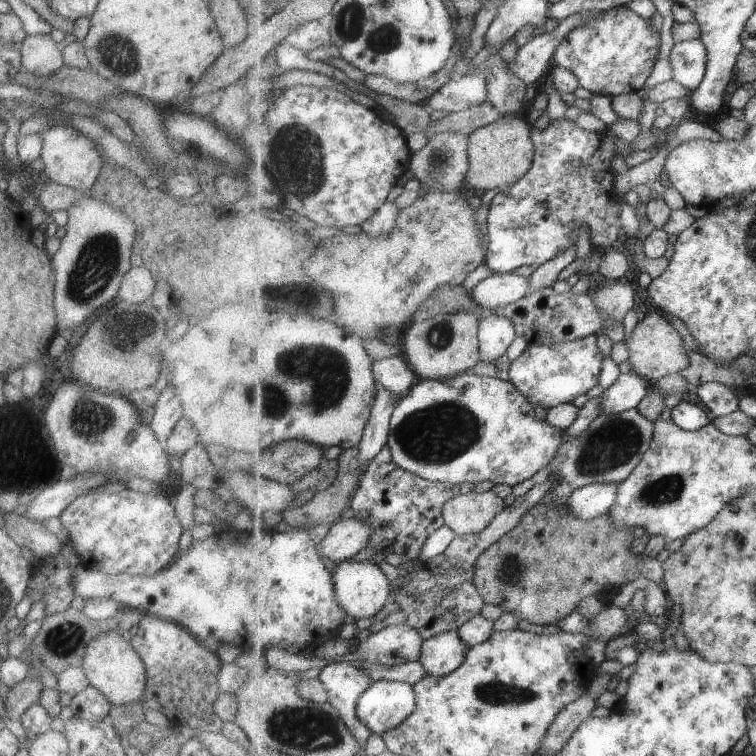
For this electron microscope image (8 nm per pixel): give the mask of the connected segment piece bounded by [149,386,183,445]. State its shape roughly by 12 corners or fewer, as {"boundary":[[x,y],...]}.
{"boundary":[[175,388],[159,394],[149,424],[162,445],[182,417]]}

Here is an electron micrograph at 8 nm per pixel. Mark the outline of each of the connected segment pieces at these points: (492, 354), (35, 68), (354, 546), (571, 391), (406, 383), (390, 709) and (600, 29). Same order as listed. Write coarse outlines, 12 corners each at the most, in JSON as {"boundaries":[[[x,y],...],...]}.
{"boundaries":[[[485,314],[483,360],[504,356],[518,335],[510,317]],[[26,35],[23,68],[49,77],[64,66],[62,51],[45,35]],[[341,519],[319,546],[333,564],[371,544],[366,519]],[[599,334],[531,343],[510,382],[549,411],[598,386]],[[404,354],[378,360],[377,382],[398,399],[419,381]],[[379,680],[358,718],[383,735],[417,710],[417,688]],[[629,4],[575,28],[554,66],[594,95],[638,93],[662,36]]]}

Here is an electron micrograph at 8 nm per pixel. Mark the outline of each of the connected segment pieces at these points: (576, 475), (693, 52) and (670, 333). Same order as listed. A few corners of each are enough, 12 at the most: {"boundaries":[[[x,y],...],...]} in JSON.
{"boundaries":[[[602,413],[547,468],[575,490],[624,483],[657,421]],[[701,38],[677,43],[673,78],[694,92],[709,71]],[[658,310],[628,340],[632,369],[653,385],[693,362]]]}

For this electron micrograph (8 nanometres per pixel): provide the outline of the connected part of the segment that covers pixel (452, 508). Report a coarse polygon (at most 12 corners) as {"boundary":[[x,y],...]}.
{"boundary":[[494,490],[472,491],[445,506],[460,535],[486,530],[506,510]]}

